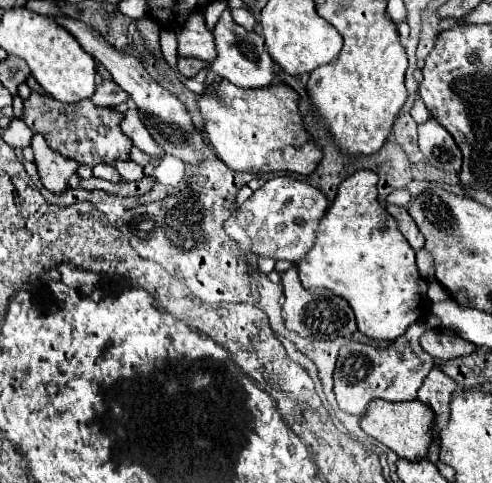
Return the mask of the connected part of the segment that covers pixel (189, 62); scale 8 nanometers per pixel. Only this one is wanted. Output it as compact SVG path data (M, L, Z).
M177 59L177 71L185 77L195 77L201 69L205 69L209 63L207 61L197 61L197 59Z

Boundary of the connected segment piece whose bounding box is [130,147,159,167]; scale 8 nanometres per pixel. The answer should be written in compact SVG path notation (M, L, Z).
M132 147L130 151L130 160L137 163L138 165L141 165L142 167L145 167L145 165L148 164L152 164L154 167L157 167L159 165L159 162L157 160L150 157L136 147Z

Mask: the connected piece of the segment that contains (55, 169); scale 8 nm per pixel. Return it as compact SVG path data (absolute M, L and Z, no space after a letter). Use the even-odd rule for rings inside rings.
M39 133L33 135L31 147L35 153L35 165L37 165L41 183L53 193L67 189L67 181L75 173L77 161L69 161L61 153L55 153Z

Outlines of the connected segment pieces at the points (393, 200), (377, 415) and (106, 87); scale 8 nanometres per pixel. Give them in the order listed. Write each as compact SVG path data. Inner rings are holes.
M407 189L393 191L393 193L387 197L387 203L391 203L391 205L399 205L399 207L407 205L409 201L411 201L411 195L409 195L409 191L407 191Z
M371 401L369 413L361 419L361 429L395 451L401 459L409 461L421 461L429 453L431 445L431 423L435 419L435 413L429 405L421 401L405 401L405 403L387 403L387 401Z
M101 81L91 97L91 103L97 107L115 107L129 99L129 95L117 87L113 81Z

